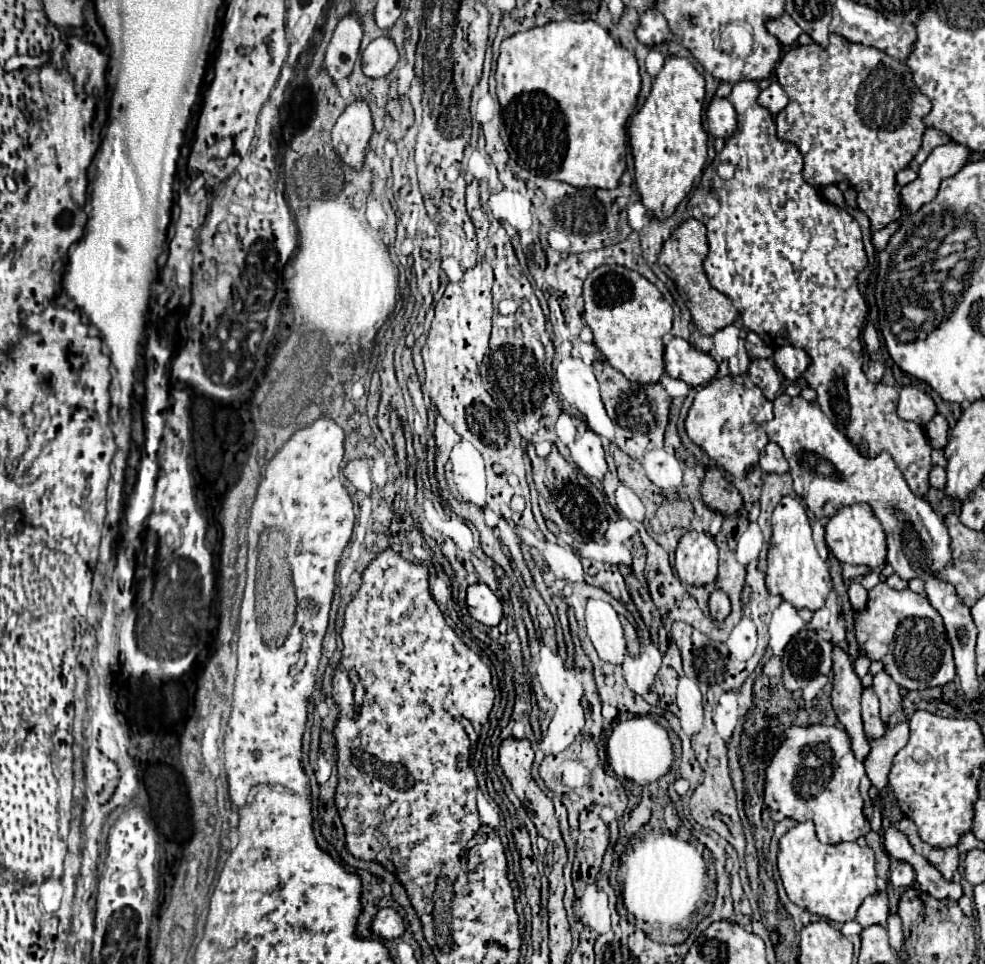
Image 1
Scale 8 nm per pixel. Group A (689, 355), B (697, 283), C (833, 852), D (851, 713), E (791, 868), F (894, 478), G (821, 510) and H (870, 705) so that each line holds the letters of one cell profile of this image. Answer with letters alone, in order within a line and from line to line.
A
B
C E
D
F G
H

